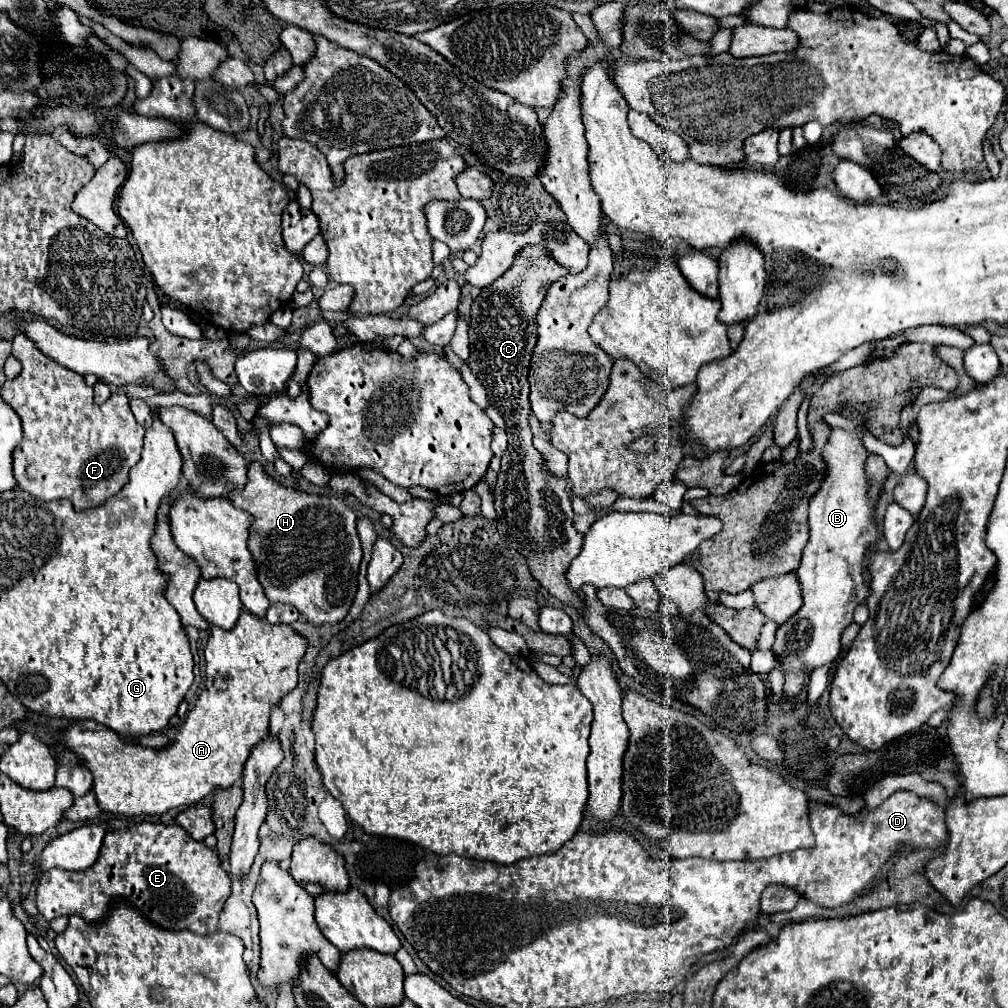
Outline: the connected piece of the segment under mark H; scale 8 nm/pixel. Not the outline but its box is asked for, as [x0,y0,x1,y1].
[229,462,361,624]

